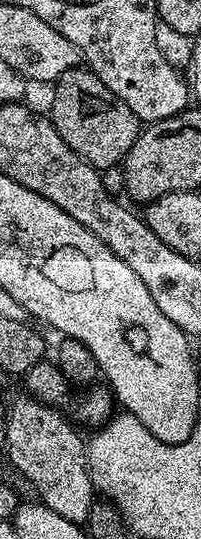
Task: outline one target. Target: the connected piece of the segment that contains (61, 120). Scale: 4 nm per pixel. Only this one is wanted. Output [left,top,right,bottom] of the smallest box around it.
[51,67,143,171]

